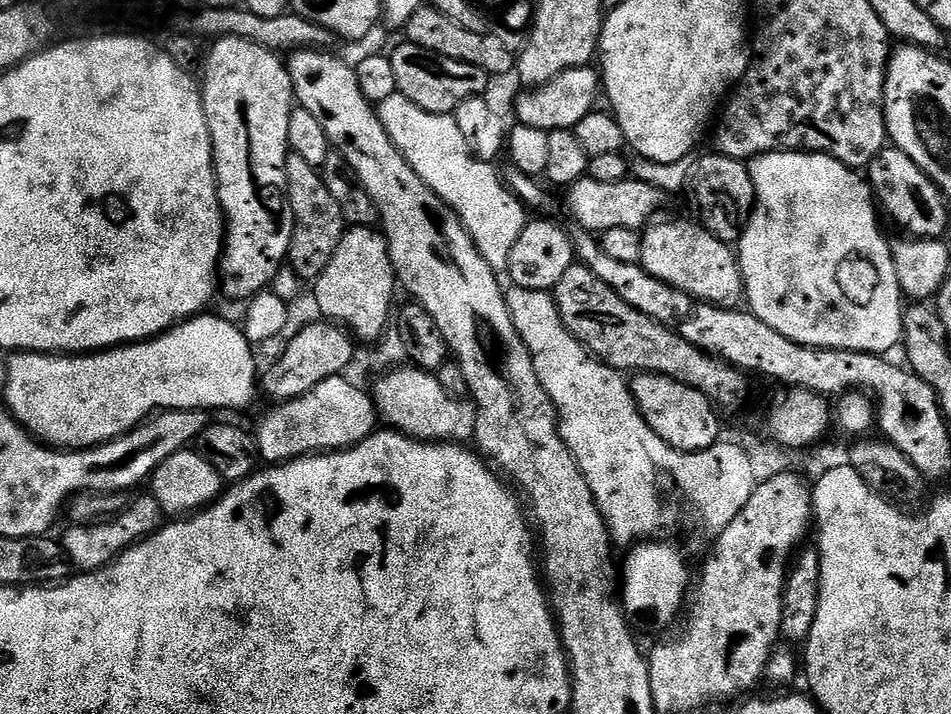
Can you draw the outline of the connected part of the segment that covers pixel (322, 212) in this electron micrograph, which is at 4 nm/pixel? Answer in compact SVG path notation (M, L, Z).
M289 155L286 178L288 201L294 214L294 230L286 264L301 281L315 282L322 270L330 266L330 258L334 258L334 250L338 250L338 242L342 242L346 231L344 215L342 210L338 210L338 202L334 202L330 190L326 190L323 175L314 166L309 166L303 158Z

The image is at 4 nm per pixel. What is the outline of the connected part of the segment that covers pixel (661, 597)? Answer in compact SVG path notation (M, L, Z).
M641 542L625 555L629 556L624 560L624 568L622 564L622 604L629 613L649 612L660 620L681 615L690 592L688 564L683 554L668 543L672 542Z

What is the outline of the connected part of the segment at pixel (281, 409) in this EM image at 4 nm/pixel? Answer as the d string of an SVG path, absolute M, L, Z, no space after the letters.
M343 375L326 378L326 382L318 382L312 392L299 396L297 400L285 400L272 406L261 418L260 425L254 428L260 459L265 465L285 464L287 460L296 460L300 456L352 448L377 431L375 399L344 379L348 378Z

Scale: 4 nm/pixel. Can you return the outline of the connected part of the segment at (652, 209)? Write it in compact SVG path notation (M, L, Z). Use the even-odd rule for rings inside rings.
M584 176L578 182L569 184L566 189L568 195L568 212L575 223L581 224L587 232L603 234L606 230L622 230L623 228L634 228L643 230L657 219L656 216L664 208L668 196L660 188L655 188L655 183L644 178L629 178L622 182L594 182L594 178Z

